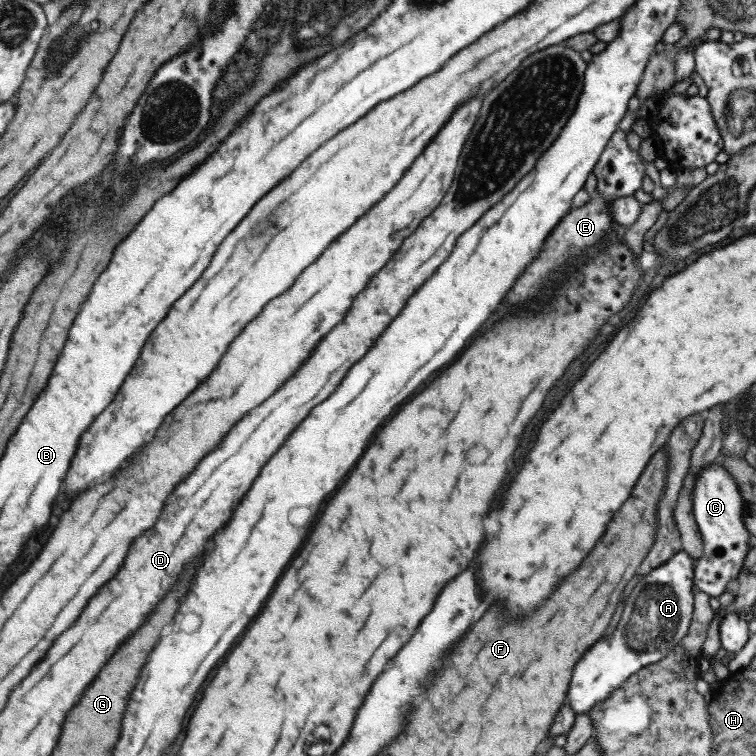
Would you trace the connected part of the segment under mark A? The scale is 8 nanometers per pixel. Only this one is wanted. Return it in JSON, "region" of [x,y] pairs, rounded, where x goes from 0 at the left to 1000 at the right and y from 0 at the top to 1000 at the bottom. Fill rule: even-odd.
{"region":[[[901,728],[853,759],[840,772],[840,778],[832,783],[832,791],[829,791],[827,804],[821,810],[821,823],[816,825],[813,836],[800,841],[790,852],[784,852],[758,884],[758,894],[755,894],[747,931],[751,931],[751,935],[755,935],[762,946],[776,943],[794,926],[803,923],[803,919],[813,909],[821,906],[840,888],[874,873],[905,843],[914,821],[918,745],[919,741],[913,737],[913,733]]]}

